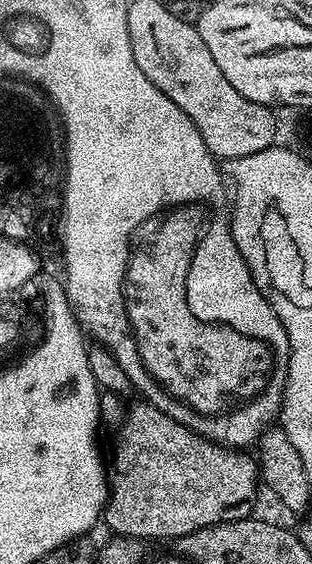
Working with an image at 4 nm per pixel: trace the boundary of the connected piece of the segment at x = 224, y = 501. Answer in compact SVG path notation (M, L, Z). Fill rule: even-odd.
M138 399L126 413L126 422L118 433L114 462L108 465L108 496L104 525L119 537L183 537L200 527L239 521L255 512L253 497L260 490L260 466L249 452L219 445L176 423L159 409Z

